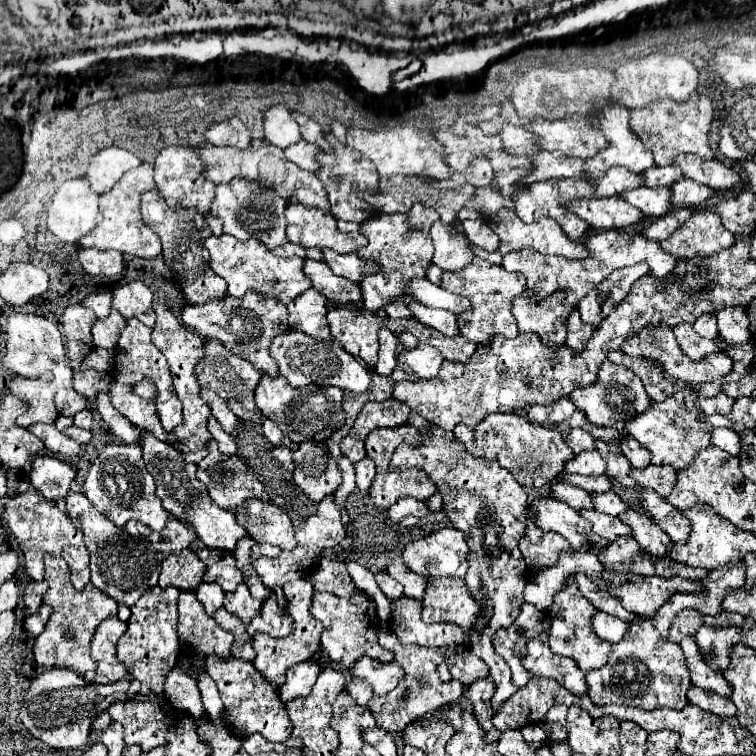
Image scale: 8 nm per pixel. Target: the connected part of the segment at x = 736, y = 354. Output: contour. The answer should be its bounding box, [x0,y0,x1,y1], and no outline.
[723,344,755,380]

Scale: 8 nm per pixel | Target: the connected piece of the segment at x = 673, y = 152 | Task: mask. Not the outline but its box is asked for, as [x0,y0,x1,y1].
[631,94,713,166]

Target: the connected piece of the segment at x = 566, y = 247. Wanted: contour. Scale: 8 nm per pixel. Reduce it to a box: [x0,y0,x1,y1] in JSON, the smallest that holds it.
[489,210,589,260]

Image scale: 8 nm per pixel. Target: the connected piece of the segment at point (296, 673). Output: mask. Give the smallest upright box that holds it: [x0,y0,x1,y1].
[279,660,323,702]

